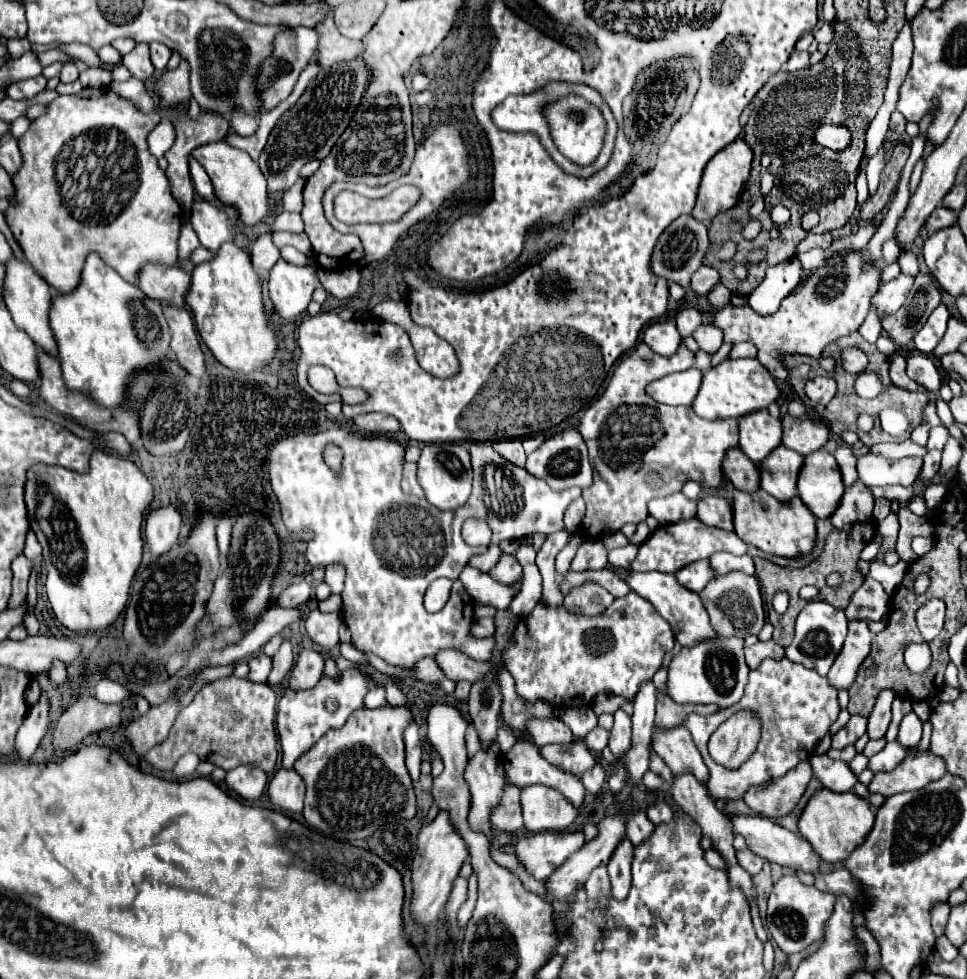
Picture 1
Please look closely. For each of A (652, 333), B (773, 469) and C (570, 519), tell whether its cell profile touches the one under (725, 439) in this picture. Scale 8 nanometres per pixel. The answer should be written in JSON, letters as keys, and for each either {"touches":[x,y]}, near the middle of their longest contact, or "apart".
{"A":{"touches":[657,352]},"B":"apart","C":{"touches":[585,511]}}

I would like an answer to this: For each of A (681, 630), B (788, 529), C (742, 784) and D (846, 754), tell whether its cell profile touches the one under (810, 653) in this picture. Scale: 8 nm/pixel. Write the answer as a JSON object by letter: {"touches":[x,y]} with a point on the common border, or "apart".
{"A":"apart","B":"apart","C":{"touches":[805,666]},"D":"apart"}

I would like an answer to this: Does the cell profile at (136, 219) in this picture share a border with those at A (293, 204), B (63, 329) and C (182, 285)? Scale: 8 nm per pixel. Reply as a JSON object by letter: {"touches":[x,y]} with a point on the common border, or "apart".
{"A":"apart","B":{"touches":[105,264]},"C":{"touches":[154,263]}}

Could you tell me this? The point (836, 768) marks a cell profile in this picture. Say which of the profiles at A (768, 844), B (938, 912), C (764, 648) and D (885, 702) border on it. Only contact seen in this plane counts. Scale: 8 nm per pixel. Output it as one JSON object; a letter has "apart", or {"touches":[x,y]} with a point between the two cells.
{"A":"apart","B":"apart","C":"apart","D":"apart"}

